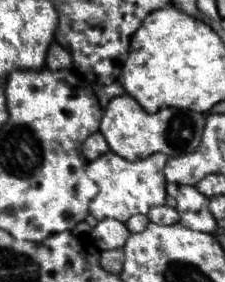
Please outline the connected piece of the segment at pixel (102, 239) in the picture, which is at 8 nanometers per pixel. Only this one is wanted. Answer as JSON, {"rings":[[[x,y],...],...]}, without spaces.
{"rings":[[[105,218],[93,228],[93,242],[99,250],[123,248],[127,236],[129,236],[127,226],[119,220],[113,220],[113,218]]]}

